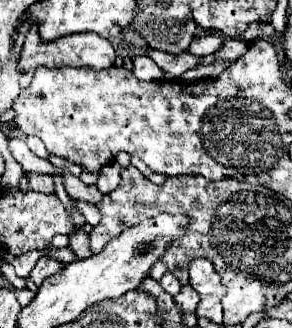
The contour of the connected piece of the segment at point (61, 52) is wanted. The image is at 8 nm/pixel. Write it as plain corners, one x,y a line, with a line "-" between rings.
32,26
30,32
26,34
24,40
24,48
22,54
18,58
18,76
20,76
20,88
26,88
34,76
34,70
38,66
46,66
46,68
62,68
62,66
90,66
94,70
104,70
110,68
112,62
116,58
116,50
114,46
102,38
102,36
94,36
94,32
82,32
82,36
62,36
62,40
52,40
50,44
42,44
42,40
38,40
38,28

